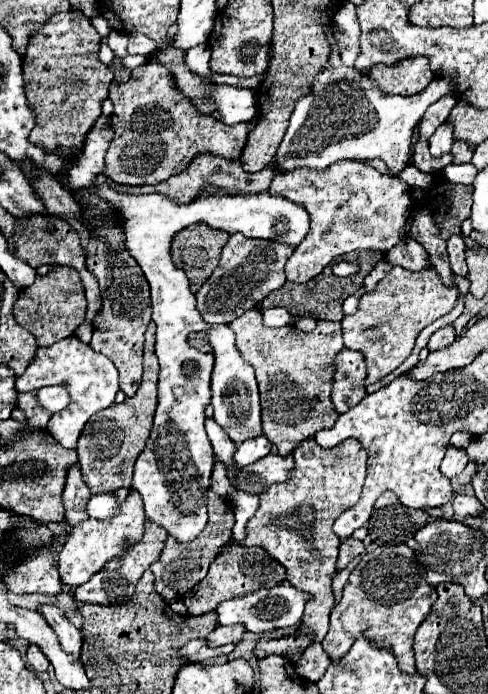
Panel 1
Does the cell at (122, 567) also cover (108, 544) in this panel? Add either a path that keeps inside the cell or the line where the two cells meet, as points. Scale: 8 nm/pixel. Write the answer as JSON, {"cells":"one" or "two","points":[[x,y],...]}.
{"cells":"two","points":[[73,590],[87,582],[87,580],[90,580],[110,561],[123,557],[125,552],[131,549],[131,546],[137,544],[145,533],[146,519]]}

